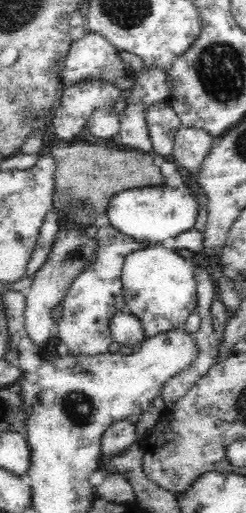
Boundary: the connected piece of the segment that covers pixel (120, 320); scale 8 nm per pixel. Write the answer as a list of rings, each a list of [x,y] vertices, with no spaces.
[[[127,308],[119,310],[113,318],[110,318],[109,324],[114,344],[118,348],[128,346],[137,349],[147,338],[142,329],[142,322]]]

